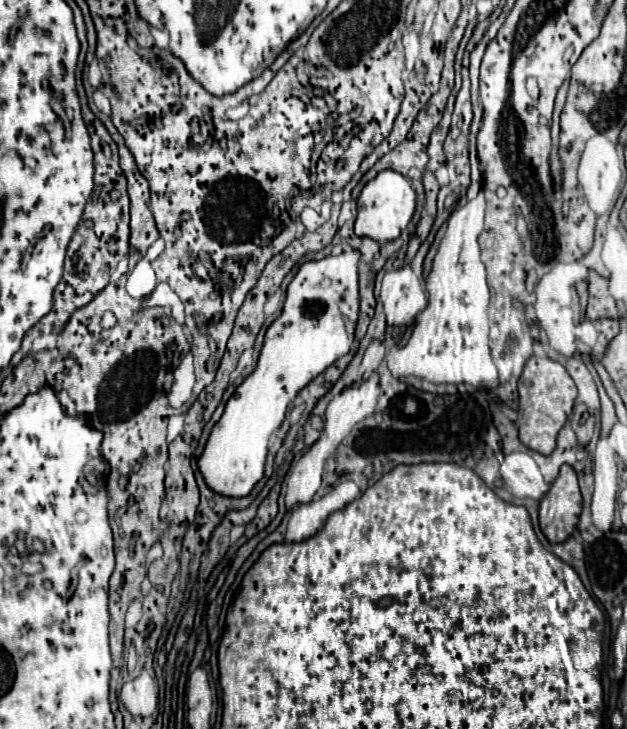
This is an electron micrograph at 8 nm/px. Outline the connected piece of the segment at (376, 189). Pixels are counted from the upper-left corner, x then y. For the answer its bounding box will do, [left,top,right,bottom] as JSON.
[354,169,416,243]

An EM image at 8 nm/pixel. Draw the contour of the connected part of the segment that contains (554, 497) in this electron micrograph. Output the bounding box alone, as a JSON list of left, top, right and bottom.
[538,465,582,543]

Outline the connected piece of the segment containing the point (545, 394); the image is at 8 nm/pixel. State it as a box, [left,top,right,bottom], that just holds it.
[518,355,576,455]

